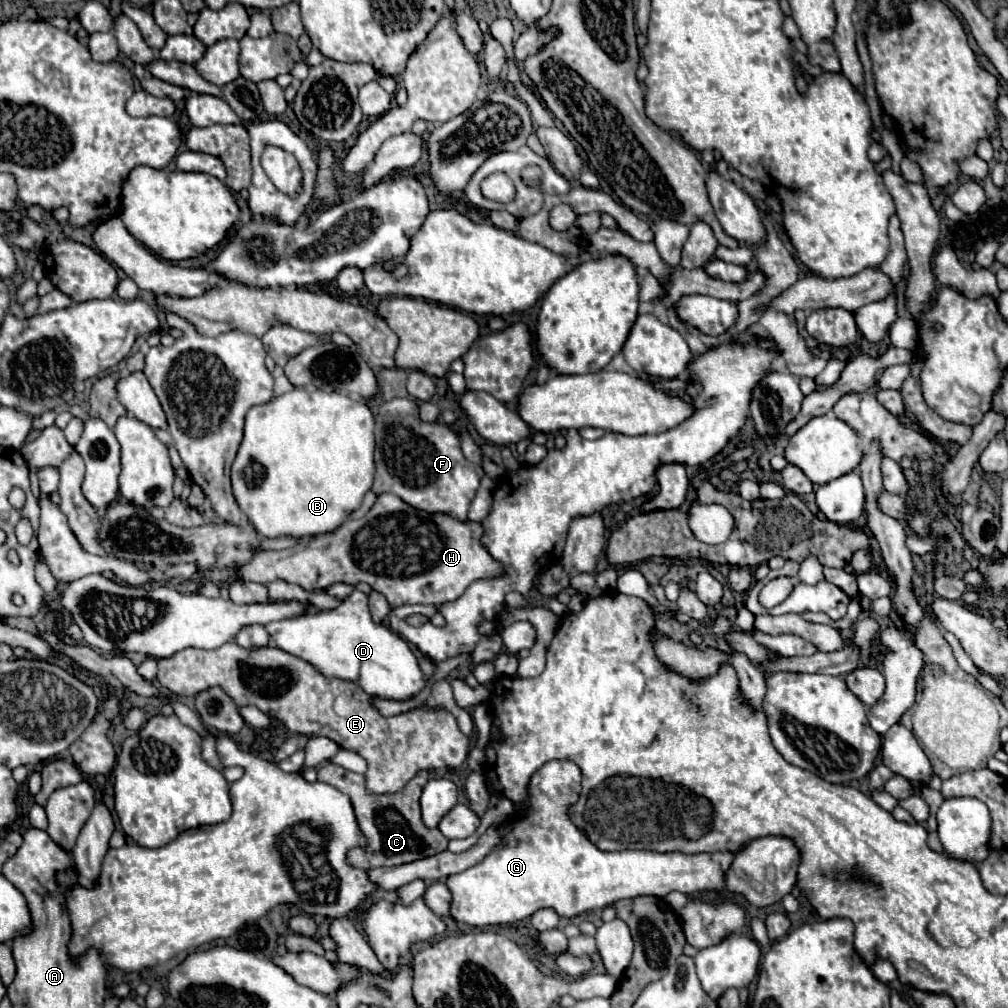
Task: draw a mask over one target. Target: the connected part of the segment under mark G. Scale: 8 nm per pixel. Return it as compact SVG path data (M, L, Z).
M549 761L529 781L527 801L515 803L513 815L507 819L509 831L501 837L499 845L477 865L463 873L451 875L447 887L453 893L451 917L471 927L517 923L531 917L537 909L551 907L561 917L575 917L585 911L603 909L621 899L633 899L641 895L665 897L671 891L695 895L699 891L723 891L727 871L737 853L715 851L715 853L657 853L657 851L601 851L587 835L577 829L569 819L569 807L579 799L581 793L581 769L573 761Z

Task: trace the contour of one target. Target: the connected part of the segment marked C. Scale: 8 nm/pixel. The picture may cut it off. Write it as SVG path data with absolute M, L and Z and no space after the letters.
M325 763L323 767L317 769L317 779L333 785L341 793L347 793L355 817L359 823L359 829L363 837L367 839L365 847L353 847L347 851L347 863L351 867L359 869L373 869L373 867L395 867L403 863L411 863L435 853L441 853L447 849L447 839L441 835L439 829L429 829L425 827L421 819L421 807L419 807L419 797L425 787L425 781L429 779L427 771L419 771L407 785L401 789L397 795L369 795L365 791L365 779L359 773L347 771L341 765L335 763Z

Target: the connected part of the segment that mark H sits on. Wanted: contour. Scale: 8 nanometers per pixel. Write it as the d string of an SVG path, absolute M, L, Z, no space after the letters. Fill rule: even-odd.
M381 493L365 517L347 519L335 531L305 539L291 549L261 551L237 571L243 581L269 583L285 579L301 585L305 591L323 591L341 581L351 585L365 581L385 595L391 607L415 603L441 605L461 597L465 587L477 579L505 575L503 563L491 557L481 537L481 523L461 523L449 515L429 515L409 507L393 493Z

